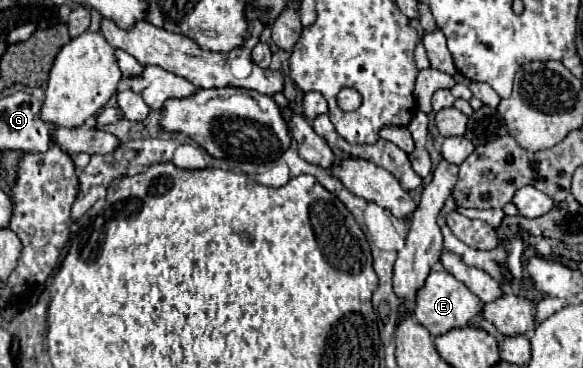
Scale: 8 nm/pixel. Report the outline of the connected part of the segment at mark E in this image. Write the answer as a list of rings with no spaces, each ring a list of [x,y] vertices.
[[[431,271],[423,289],[417,293],[417,307],[415,307],[415,321],[421,323],[431,337],[445,335],[451,329],[461,329],[461,327],[471,327],[473,319],[481,315],[483,301],[471,293],[461,281],[457,281],[451,273],[447,271]]]

